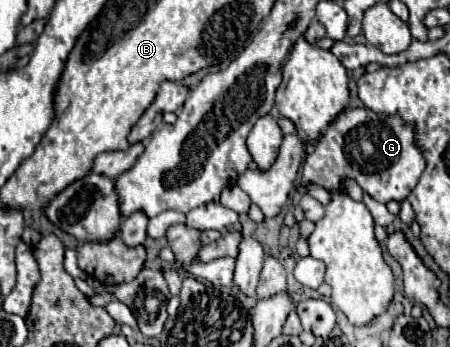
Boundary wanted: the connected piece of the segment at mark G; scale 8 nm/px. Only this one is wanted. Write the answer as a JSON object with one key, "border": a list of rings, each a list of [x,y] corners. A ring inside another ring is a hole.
{"border":[[[351,108],[329,126],[315,152],[305,156],[301,182],[315,182],[327,190],[335,190],[343,176],[351,176],[371,198],[387,204],[389,200],[405,200],[417,186],[425,166],[423,148],[415,140],[415,124],[403,122],[399,116],[379,116],[369,108]]]}

